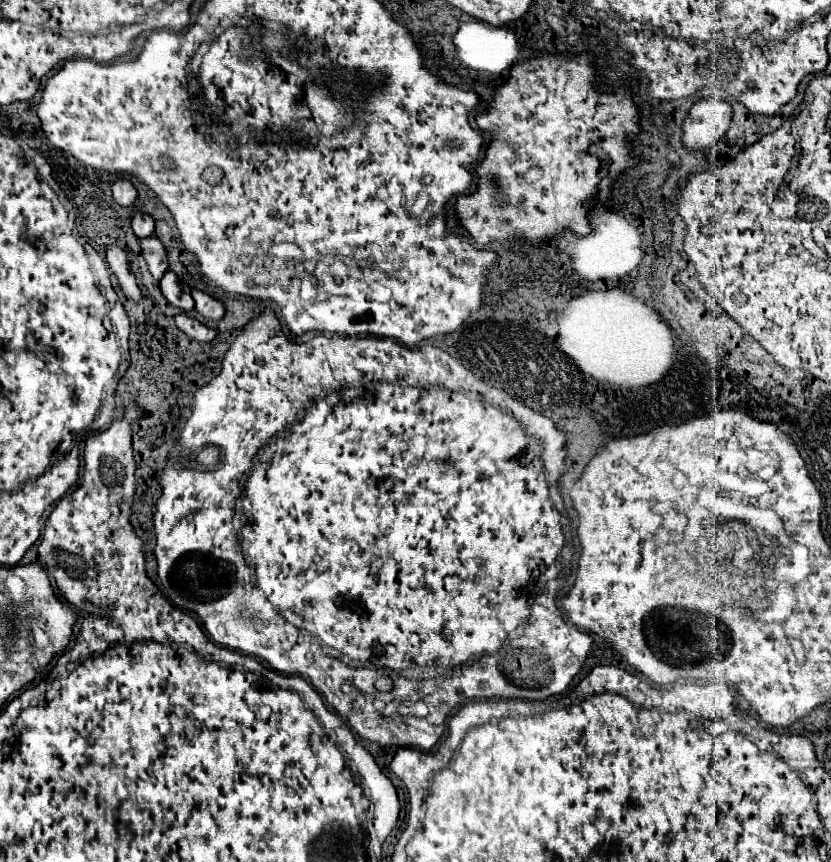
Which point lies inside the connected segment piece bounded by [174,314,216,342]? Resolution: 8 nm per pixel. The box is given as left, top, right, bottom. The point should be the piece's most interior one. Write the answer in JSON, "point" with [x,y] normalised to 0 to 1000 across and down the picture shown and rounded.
{"point":[231,381]}

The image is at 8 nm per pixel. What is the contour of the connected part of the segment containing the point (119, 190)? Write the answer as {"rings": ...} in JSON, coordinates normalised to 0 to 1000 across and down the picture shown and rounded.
{"rings":[[[140,209],[135,213],[135,230],[137,230],[137,234],[142,239],[156,241],[161,237],[161,232],[164,232],[164,218],[161,218],[161,213],[154,211],[154,209]]]}

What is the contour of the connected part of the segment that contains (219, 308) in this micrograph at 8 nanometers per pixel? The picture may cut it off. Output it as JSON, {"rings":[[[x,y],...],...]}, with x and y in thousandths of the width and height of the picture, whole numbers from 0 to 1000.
{"rings":[[[231,336],[231,346],[236,350],[236,362],[243,364],[248,371],[258,371],[258,374],[267,371],[267,367],[270,367],[267,350],[253,346],[250,341],[245,341],[241,336]]]}

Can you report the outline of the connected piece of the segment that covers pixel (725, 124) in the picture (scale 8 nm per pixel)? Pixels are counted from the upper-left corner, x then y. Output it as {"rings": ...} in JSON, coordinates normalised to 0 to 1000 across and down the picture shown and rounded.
{"rings":[[[869,111],[840,116],[821,142],[821,167],[828,176],[842,176],[871,160],[878,148],[881,125]]]}

